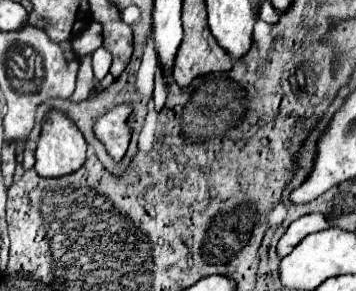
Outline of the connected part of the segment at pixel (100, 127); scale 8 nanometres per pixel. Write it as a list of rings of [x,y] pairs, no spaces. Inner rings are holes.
[[[118,105],[104,113],[100,119],[94,123],[94,135],[96,139],[106,147],[108,155],[118,163],[126,155],[132,127],[128,125],[128,119],[132,115],[132,105]]]

